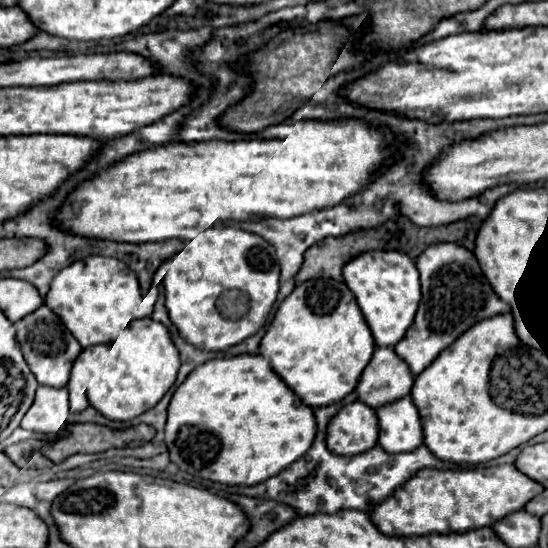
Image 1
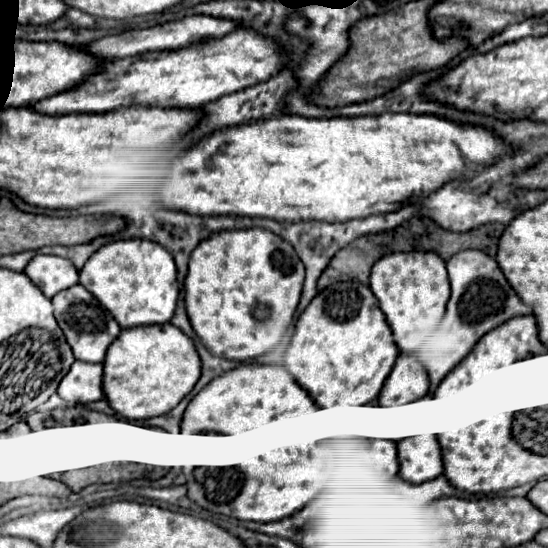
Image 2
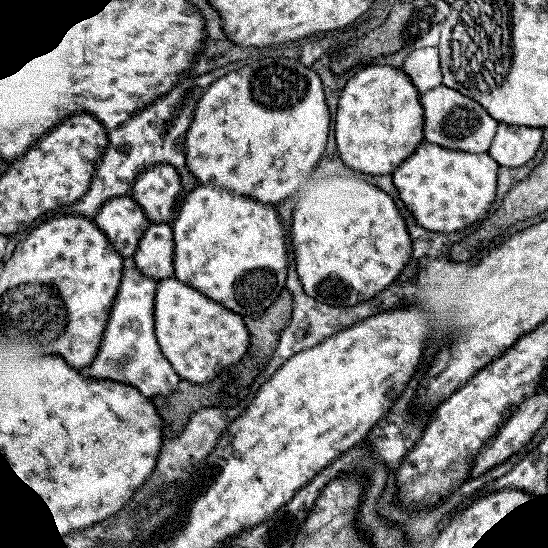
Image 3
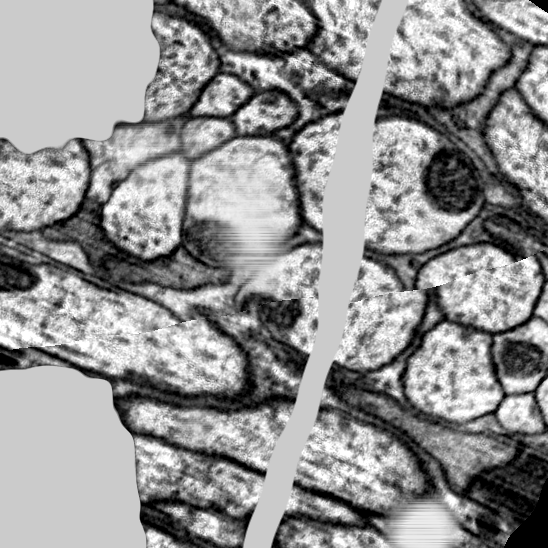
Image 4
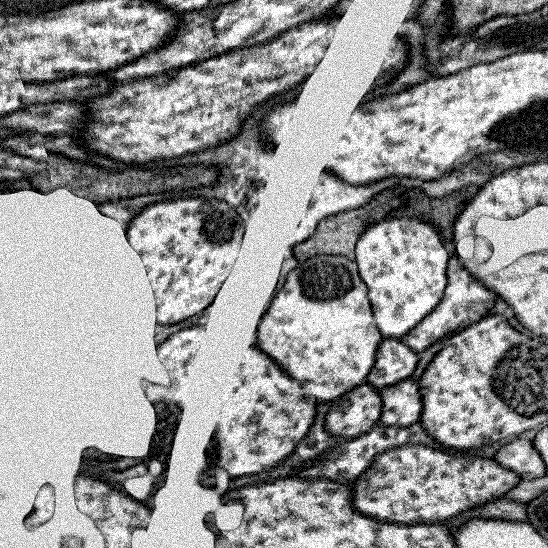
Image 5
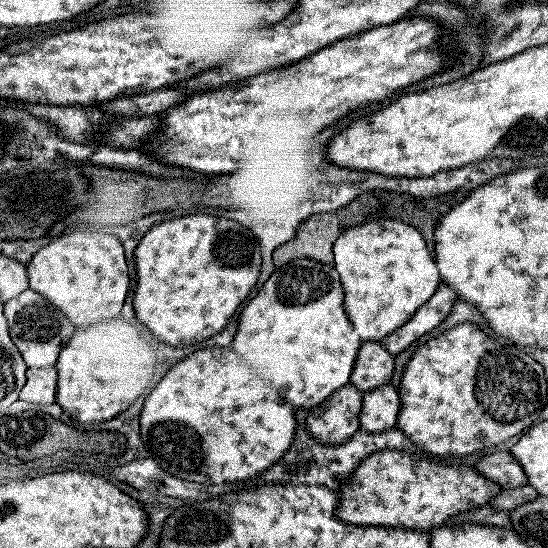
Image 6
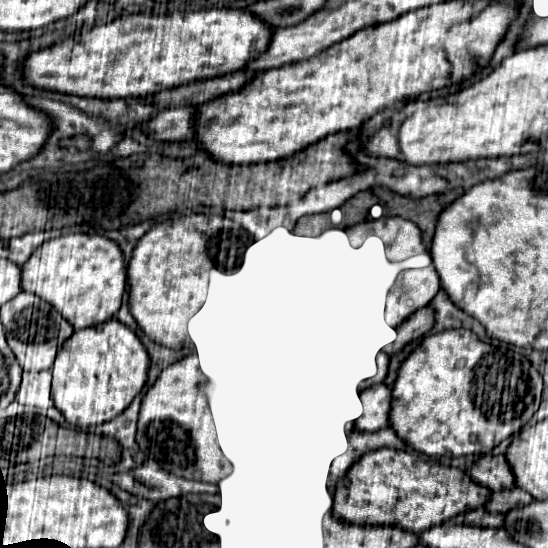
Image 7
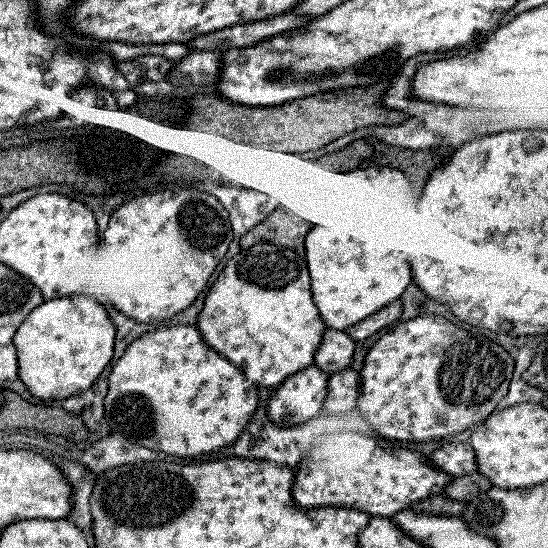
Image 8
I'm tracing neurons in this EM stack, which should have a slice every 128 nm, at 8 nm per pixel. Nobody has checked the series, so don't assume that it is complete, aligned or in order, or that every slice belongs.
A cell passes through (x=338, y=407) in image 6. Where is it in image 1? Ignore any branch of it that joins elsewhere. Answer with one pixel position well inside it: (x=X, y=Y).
(x=355, y=429)

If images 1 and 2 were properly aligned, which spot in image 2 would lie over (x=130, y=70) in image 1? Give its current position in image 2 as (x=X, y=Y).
(x=179, y=42)

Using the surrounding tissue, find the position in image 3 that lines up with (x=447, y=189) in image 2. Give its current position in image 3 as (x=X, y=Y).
(x=227, y=441)

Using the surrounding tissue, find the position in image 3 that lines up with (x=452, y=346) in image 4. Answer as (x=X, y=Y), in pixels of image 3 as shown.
(x=424, y=173)

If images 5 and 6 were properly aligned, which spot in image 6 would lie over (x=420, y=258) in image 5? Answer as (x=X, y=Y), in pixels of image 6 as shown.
(x=404, y=263)

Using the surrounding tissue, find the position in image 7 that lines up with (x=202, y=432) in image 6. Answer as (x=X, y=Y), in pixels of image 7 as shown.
(x=202, y=432)

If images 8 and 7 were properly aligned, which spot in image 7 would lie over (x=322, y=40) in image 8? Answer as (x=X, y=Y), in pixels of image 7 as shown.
(x=325, y=82)

